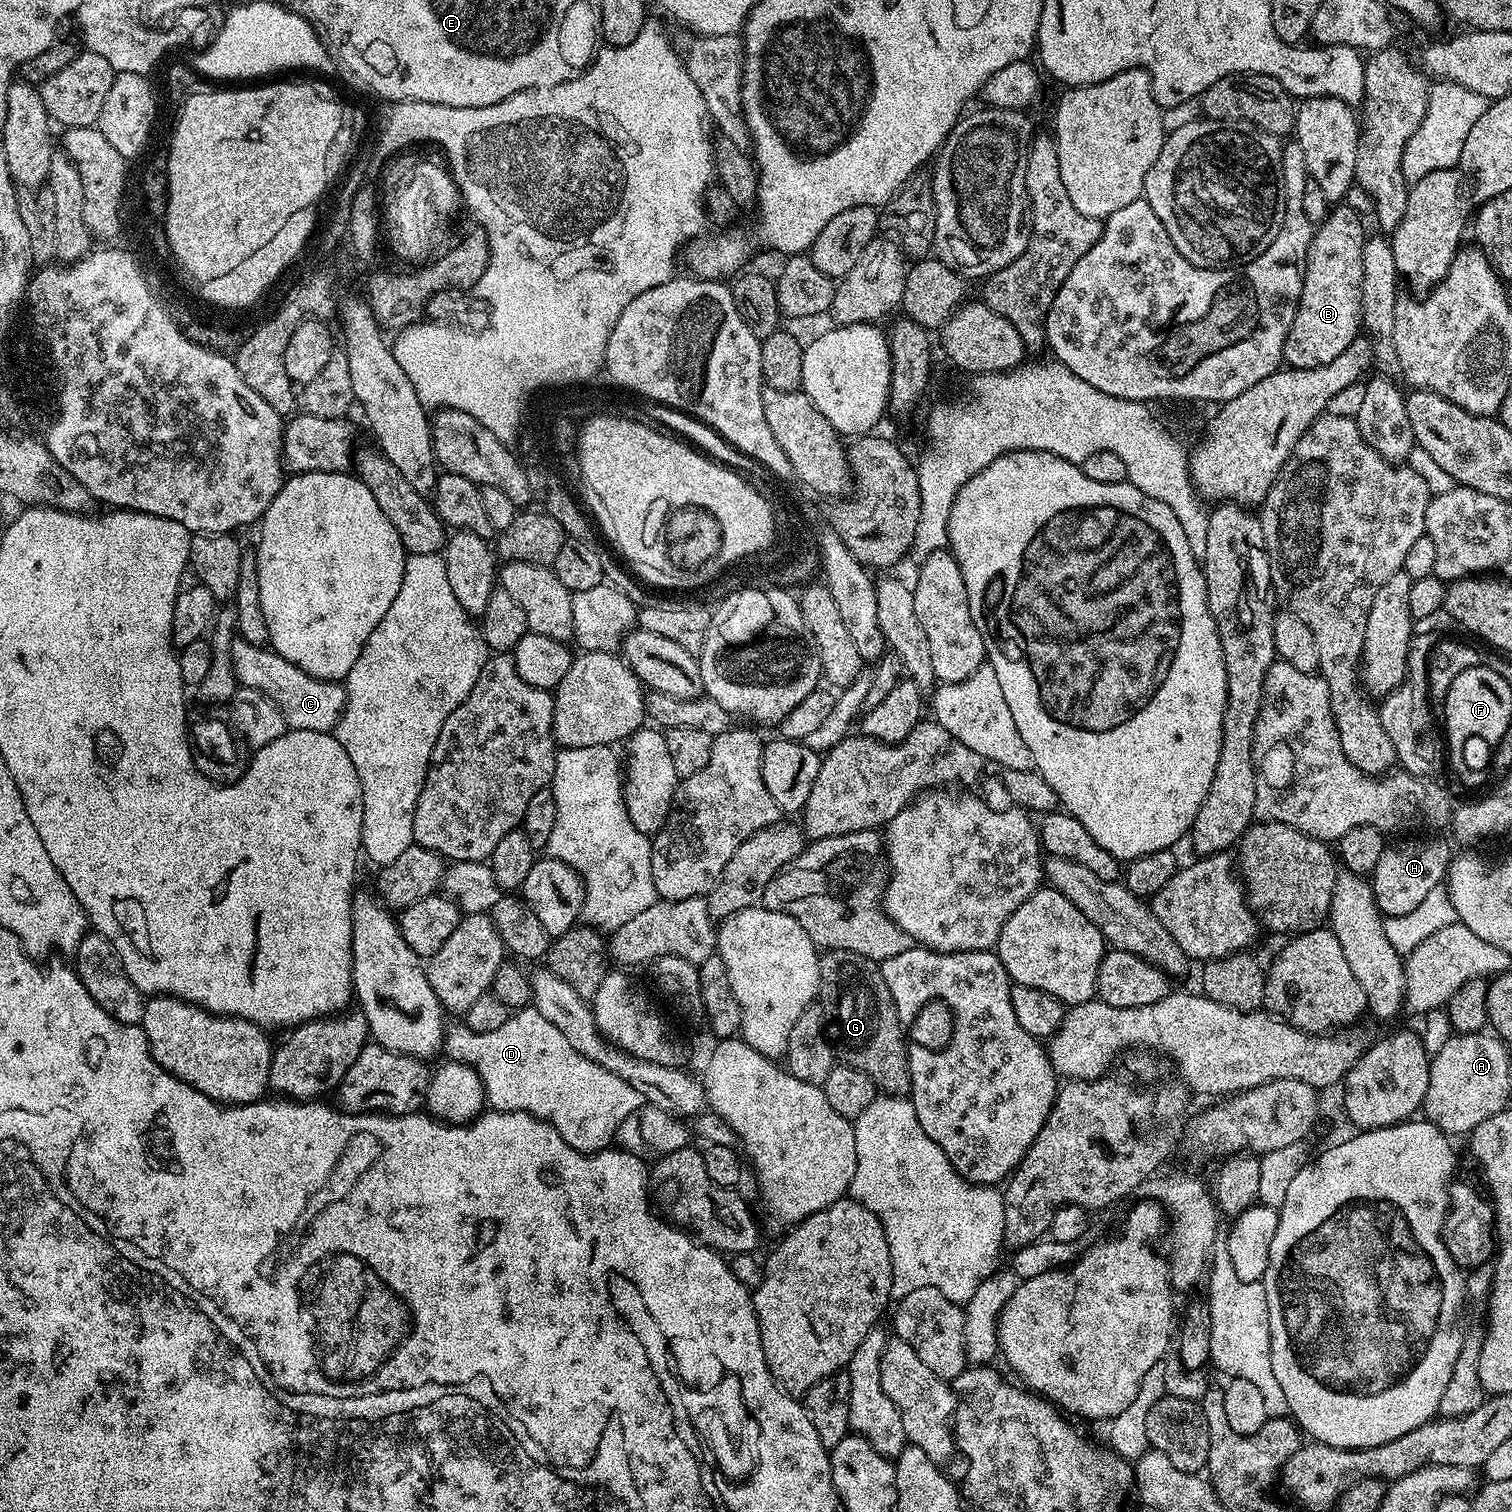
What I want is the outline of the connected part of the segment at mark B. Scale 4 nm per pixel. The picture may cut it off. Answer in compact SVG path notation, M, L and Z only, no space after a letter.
M1340 202L1313 231L1298 310L1284 343L1283 363L1287 367L1324 366L1361 335L1362 250L1366 239L1363 222L1359 213Z

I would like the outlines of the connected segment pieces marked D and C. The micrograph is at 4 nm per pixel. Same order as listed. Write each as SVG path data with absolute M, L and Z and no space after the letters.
M534 1006L513 1011L507 1022L490 1034L478 1034L457 1022L447 1029L443 1051L448 1052L449 1061L469 1064L480 1075L491 1111L525 1112L545 1120L579 1152L605 1151L615 1141L622 1122L646 1104L644 1095L630 1082L622 1082L618 1074L582 1058Z
M242 639L233 642L233 668L237 685L261 691L266 698L276 703L289 729L314 730L317 734L328 734L335 729L344 707L348 705L348 694L343 683L334 680L319 680L306 670L286 662L271 647L251 644Z

